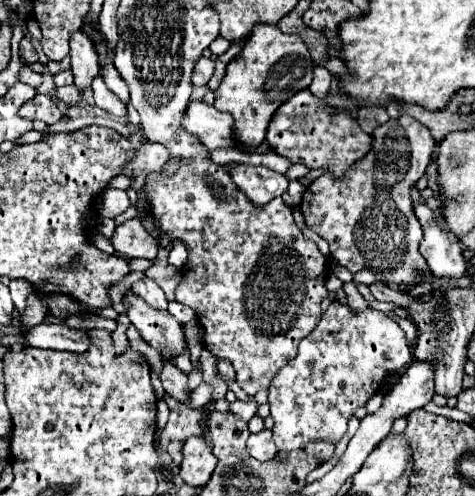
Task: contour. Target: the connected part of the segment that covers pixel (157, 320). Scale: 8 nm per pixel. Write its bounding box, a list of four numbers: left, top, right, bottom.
[122,289,184,357]

